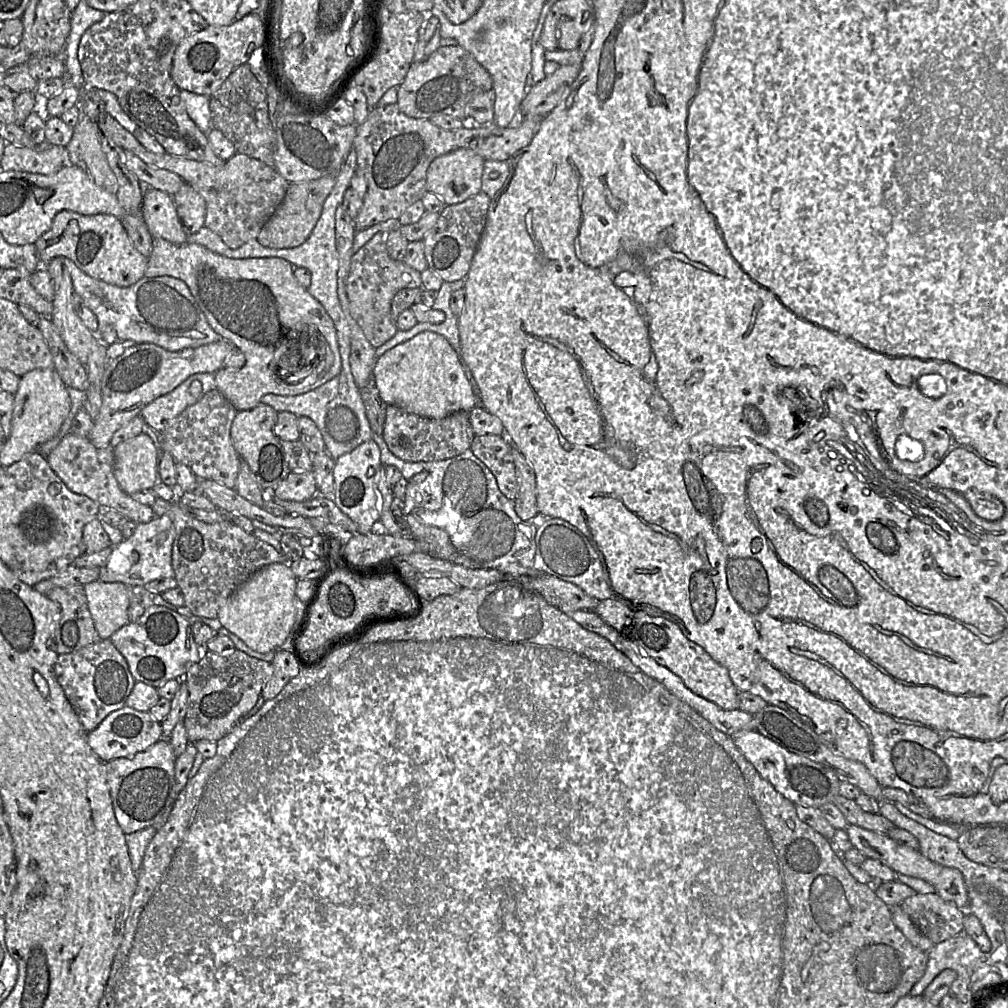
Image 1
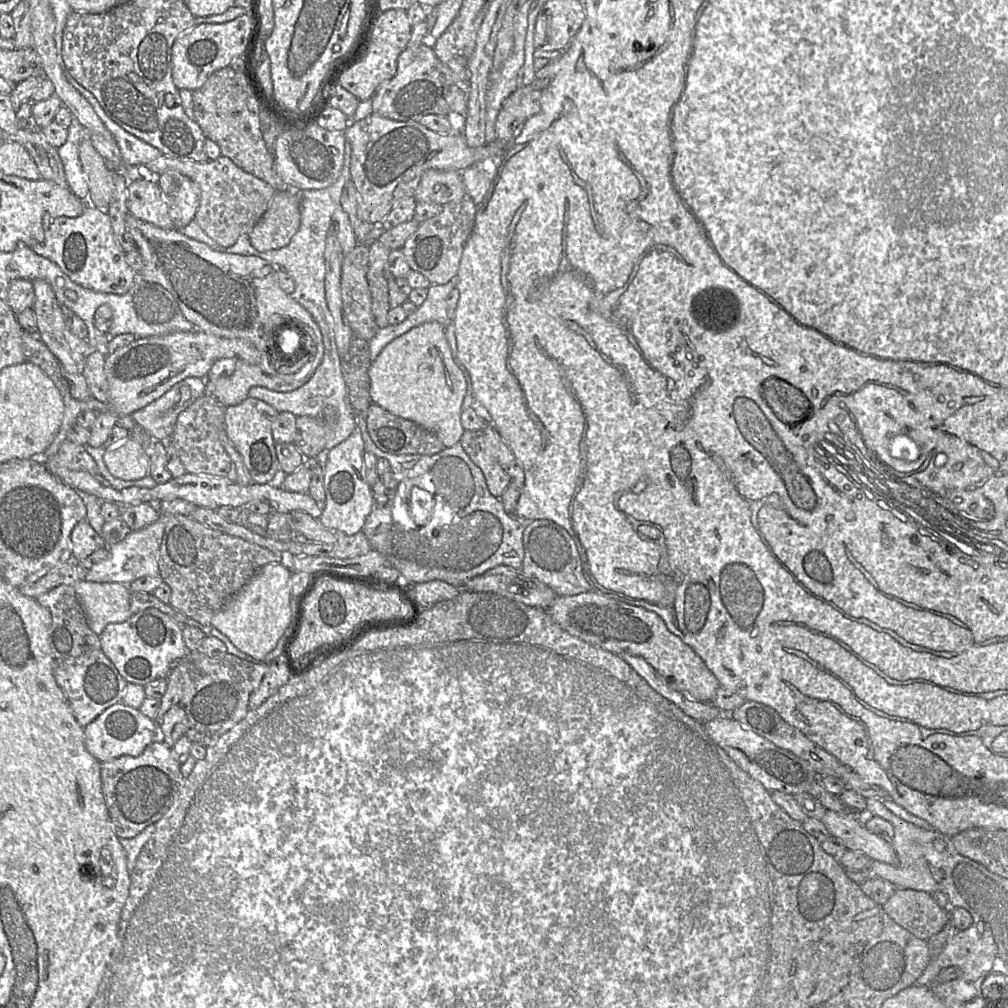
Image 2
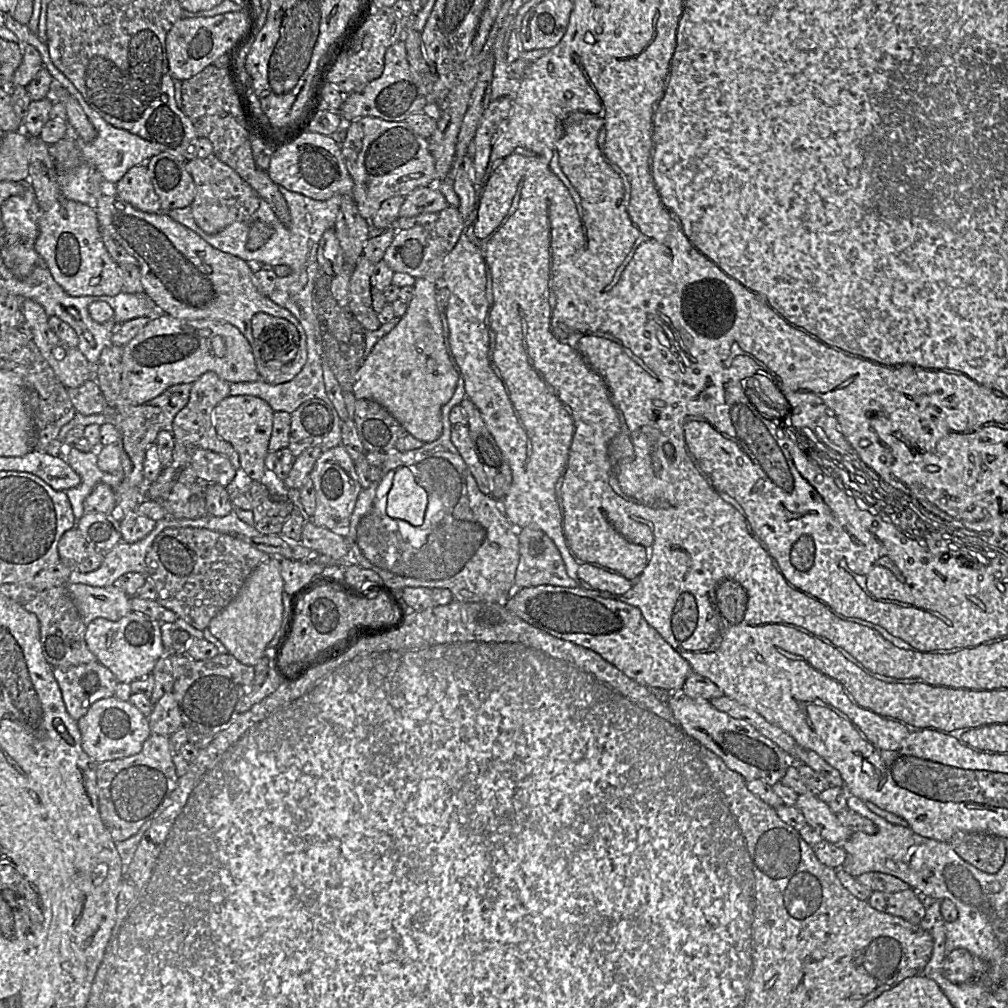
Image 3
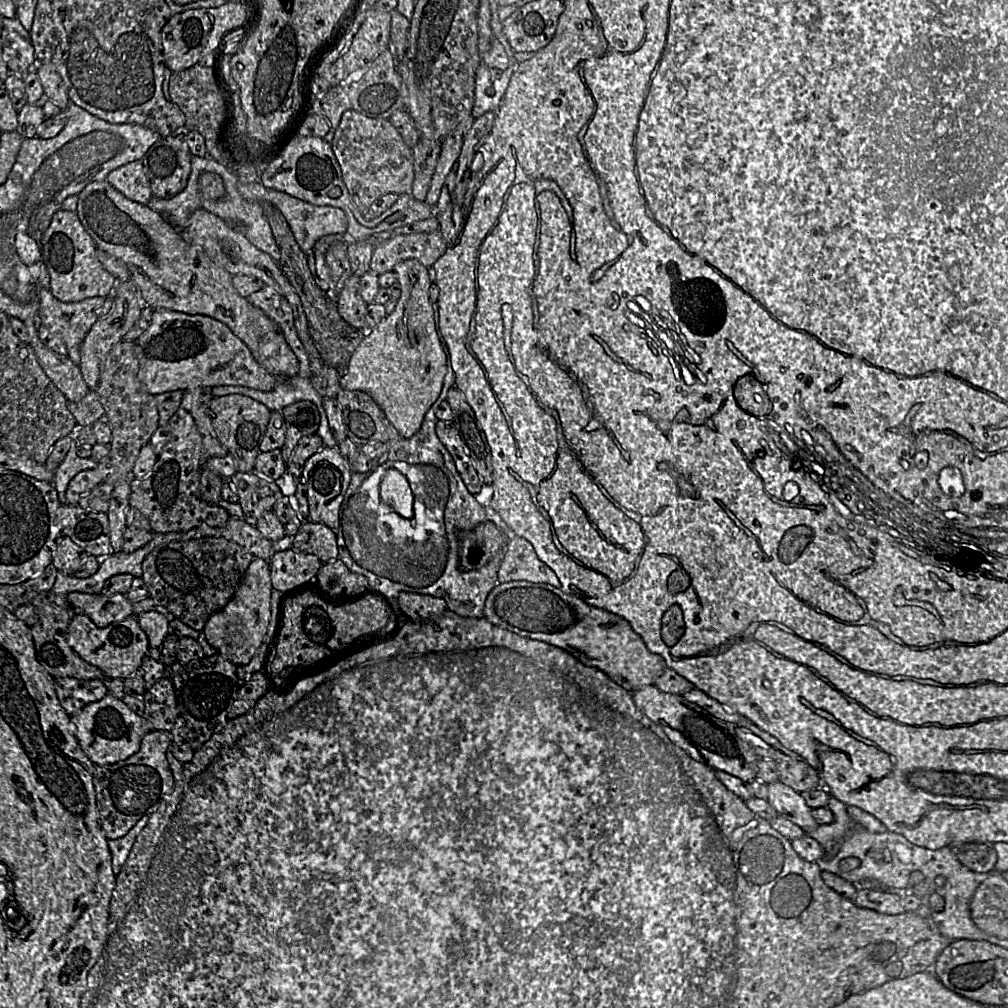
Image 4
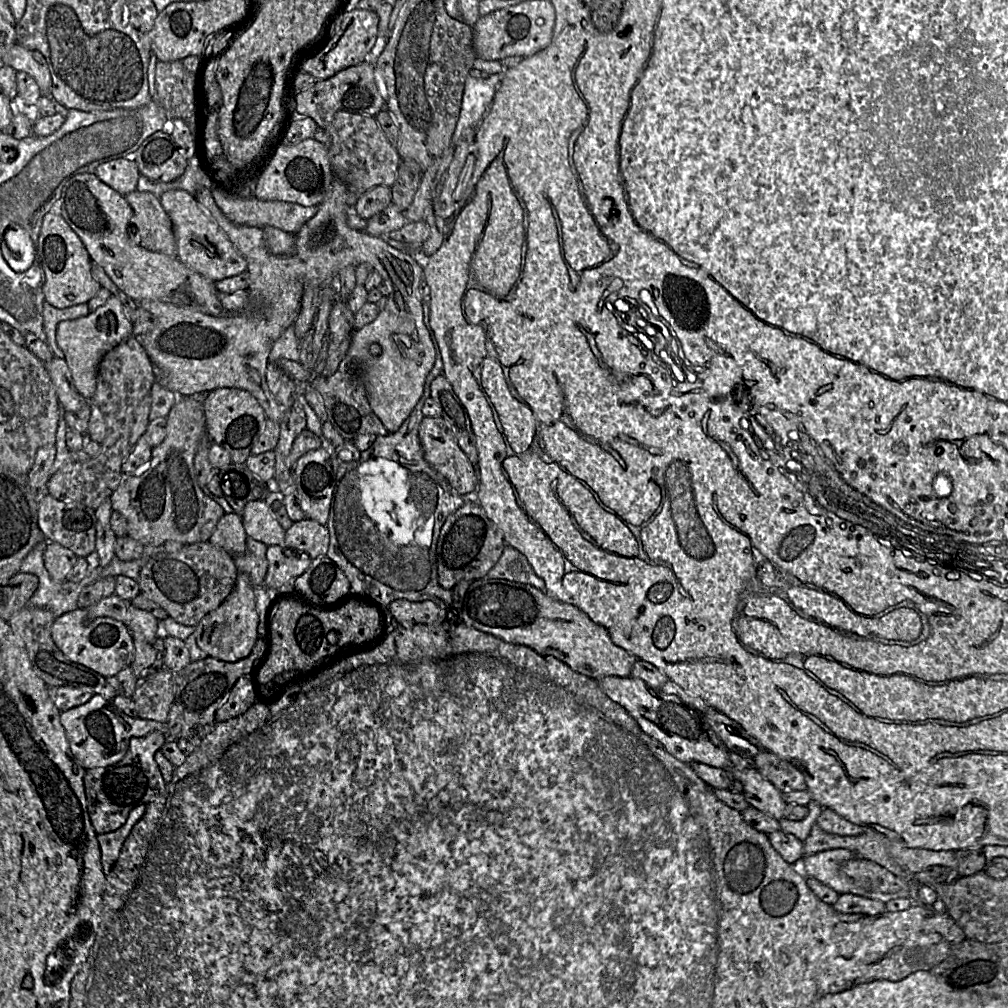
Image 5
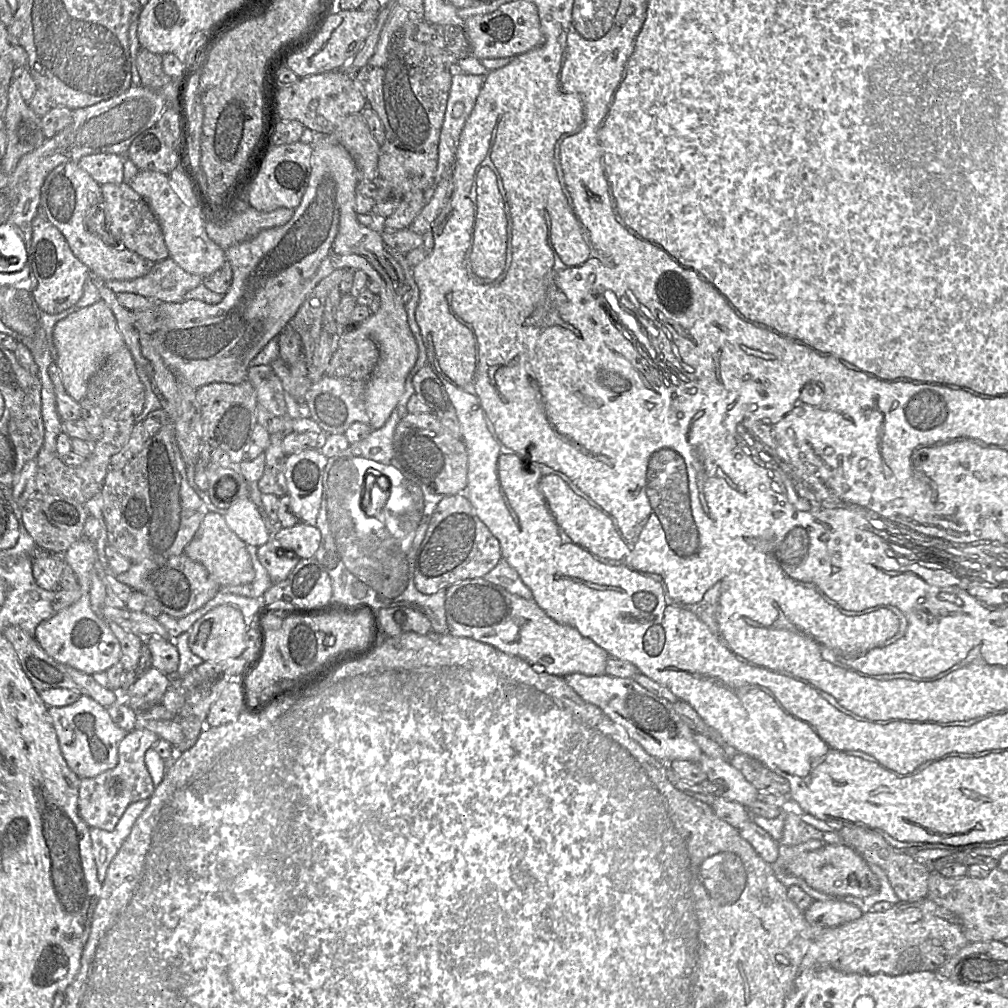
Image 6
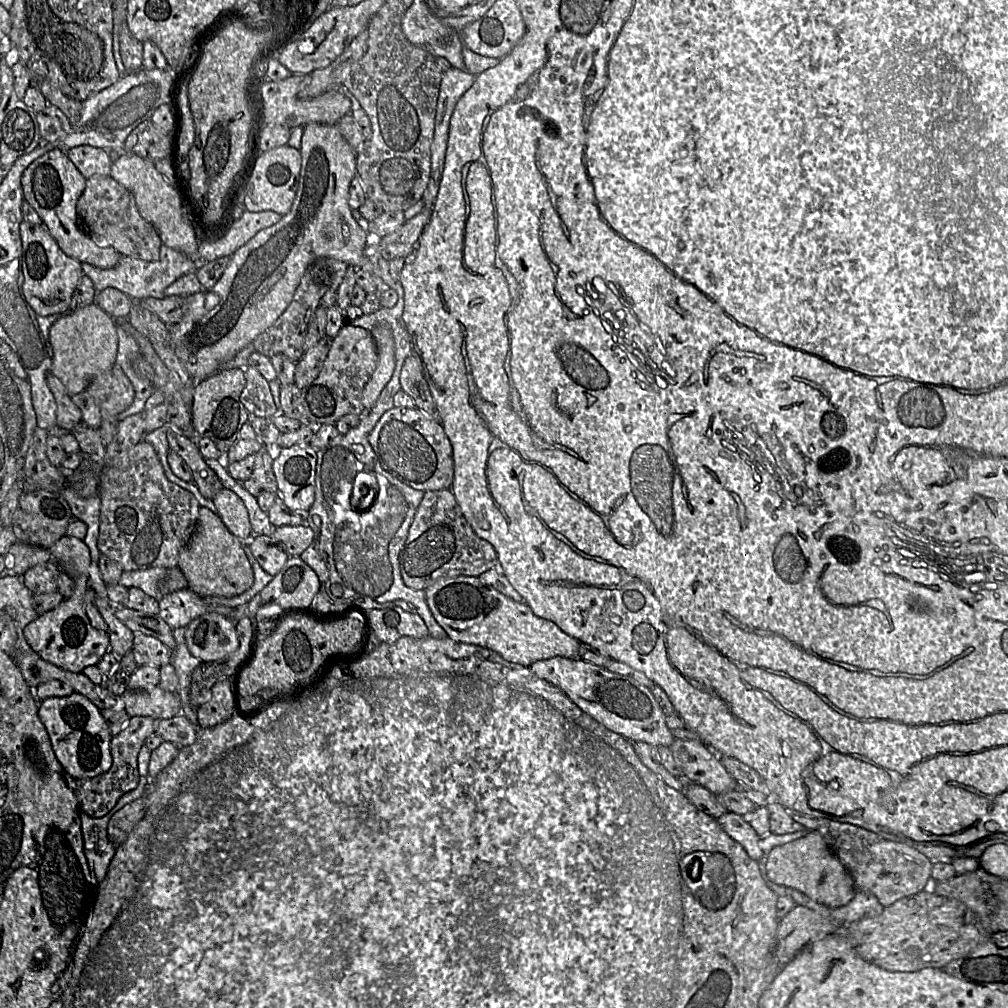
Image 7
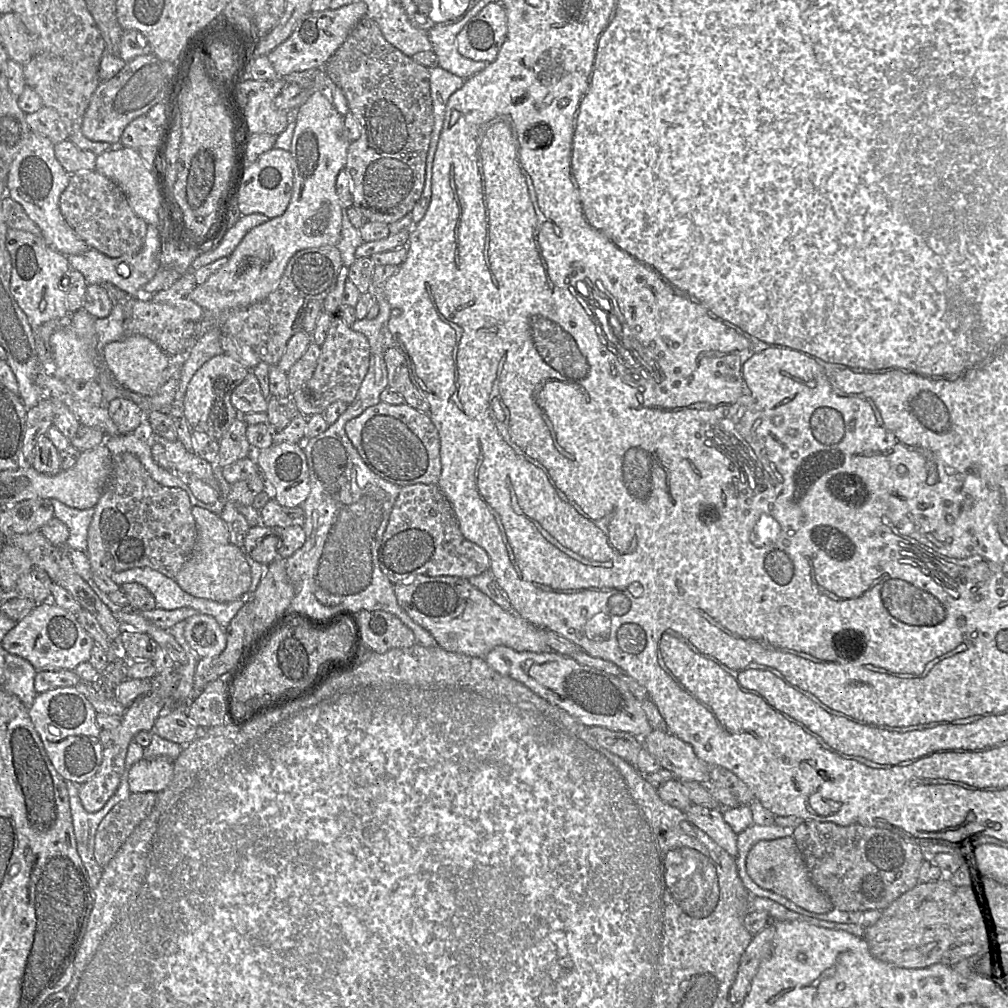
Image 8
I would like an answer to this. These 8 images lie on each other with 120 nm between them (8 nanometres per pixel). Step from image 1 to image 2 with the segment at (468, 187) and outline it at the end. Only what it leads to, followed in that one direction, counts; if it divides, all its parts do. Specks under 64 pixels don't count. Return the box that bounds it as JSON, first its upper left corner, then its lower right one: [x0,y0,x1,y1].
[415,169,467,203]

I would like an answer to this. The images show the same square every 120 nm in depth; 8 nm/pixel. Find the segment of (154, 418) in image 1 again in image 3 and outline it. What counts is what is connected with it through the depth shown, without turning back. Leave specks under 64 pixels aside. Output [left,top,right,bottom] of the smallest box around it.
[147,383,192,431]

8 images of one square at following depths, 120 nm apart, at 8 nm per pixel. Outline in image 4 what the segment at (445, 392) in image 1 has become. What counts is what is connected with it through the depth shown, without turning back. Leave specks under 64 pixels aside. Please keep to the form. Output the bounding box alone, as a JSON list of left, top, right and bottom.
[340,259,447,438]

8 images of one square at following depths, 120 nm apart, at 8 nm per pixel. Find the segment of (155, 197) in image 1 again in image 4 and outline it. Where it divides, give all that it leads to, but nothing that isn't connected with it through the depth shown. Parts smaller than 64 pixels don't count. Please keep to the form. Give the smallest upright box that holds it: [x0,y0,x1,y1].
[106,160,153,204]

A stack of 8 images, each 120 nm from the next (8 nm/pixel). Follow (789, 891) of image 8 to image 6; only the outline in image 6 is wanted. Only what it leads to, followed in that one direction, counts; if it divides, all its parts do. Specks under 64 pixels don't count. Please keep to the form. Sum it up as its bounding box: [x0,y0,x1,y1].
[785,844,879,897]

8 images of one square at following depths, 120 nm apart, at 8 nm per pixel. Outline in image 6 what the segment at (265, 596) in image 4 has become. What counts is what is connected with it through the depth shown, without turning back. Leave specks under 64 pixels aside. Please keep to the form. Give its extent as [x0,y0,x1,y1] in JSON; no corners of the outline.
[188,605,247,661]

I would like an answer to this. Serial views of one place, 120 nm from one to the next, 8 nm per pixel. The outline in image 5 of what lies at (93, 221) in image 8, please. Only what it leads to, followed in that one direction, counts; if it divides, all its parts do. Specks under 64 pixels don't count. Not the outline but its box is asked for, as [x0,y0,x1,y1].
[124,190,176,256]

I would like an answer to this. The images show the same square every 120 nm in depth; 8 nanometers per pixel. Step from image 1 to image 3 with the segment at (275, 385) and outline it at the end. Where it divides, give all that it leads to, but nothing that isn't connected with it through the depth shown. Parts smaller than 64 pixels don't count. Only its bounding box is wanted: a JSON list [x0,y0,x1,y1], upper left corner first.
[94,193,299,365]

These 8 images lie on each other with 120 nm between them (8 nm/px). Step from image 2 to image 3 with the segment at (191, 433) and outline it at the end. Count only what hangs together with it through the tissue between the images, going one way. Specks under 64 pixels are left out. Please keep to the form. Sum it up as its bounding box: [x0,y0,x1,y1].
[191,448,237,486]

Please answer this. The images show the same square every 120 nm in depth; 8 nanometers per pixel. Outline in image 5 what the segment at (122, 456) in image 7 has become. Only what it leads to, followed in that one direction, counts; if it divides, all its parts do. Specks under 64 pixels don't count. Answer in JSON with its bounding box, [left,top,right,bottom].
[110,396,225,546]

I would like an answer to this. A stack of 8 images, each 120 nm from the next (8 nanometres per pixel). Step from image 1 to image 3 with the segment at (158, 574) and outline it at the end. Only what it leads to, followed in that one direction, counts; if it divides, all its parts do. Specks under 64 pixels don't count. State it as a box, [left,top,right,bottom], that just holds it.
[67,527,158,587]

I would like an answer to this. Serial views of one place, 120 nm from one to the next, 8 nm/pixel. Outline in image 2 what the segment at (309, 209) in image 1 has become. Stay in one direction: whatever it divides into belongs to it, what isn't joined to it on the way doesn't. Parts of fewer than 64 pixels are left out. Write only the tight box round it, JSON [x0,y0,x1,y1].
[247,188,300,252]

